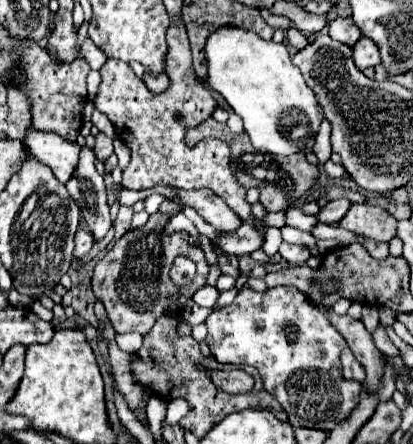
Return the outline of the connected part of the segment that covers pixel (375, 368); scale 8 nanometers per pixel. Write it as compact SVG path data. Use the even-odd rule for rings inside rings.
M307 299L311 305L315 305L317 309L323 309L323 313L327 313L329 321L335 325L335 329L345 337L347 345L351 347L353 355L361 361L361 365L365 367L367 371L367 379L365 379L365 385L367 389L371 391L377 391L379 389L379 379L381 379L381 353L379 349L373 345L371 341L371 333L365 329L363 321L359 319L353 319L351 315L337 315L333 311L333 307L325 307L325 305L319 305L319 303L313 303L311 299Z

